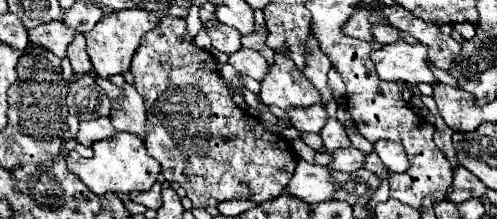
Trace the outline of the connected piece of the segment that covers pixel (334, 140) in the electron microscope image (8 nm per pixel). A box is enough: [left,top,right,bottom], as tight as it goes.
[321,117,351,151]

